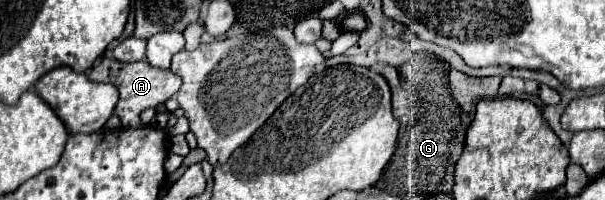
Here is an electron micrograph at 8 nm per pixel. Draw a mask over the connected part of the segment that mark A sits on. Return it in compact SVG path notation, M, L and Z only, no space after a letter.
M100 58L94 64L90 78L94 82L108 82L108 84L114 84L118 88L120 100L118 100L114 112L122 120L124 128L142 128L144 124L140 120L140 114L146 108L156 108L156 106L164 104L168 98L172 98L180 90L180 84L182 84L180 76L172 74L170 70L154 68L148 62L144 62L144 60L126 64L126 62L118 62L118 60L112 60L112 58Z

